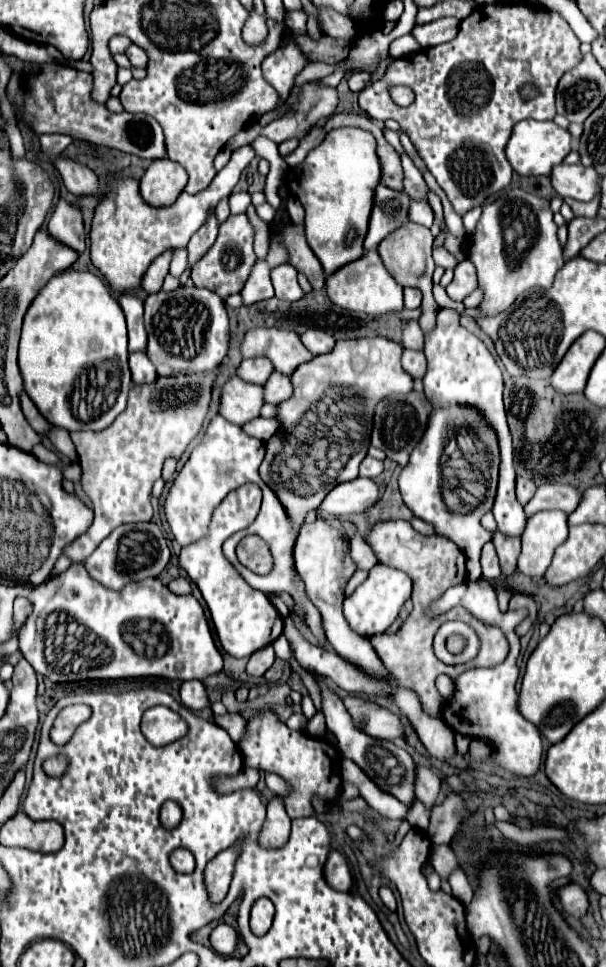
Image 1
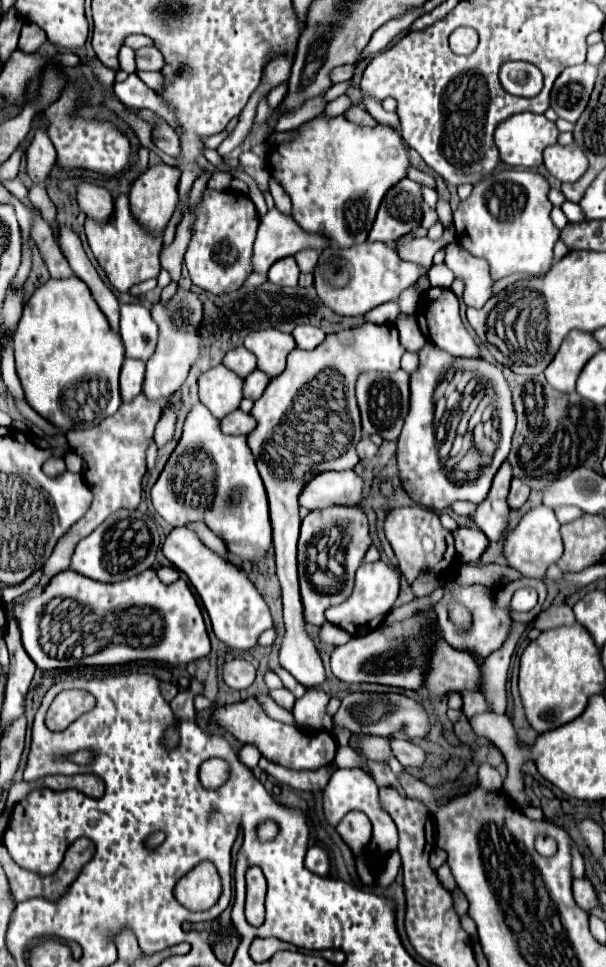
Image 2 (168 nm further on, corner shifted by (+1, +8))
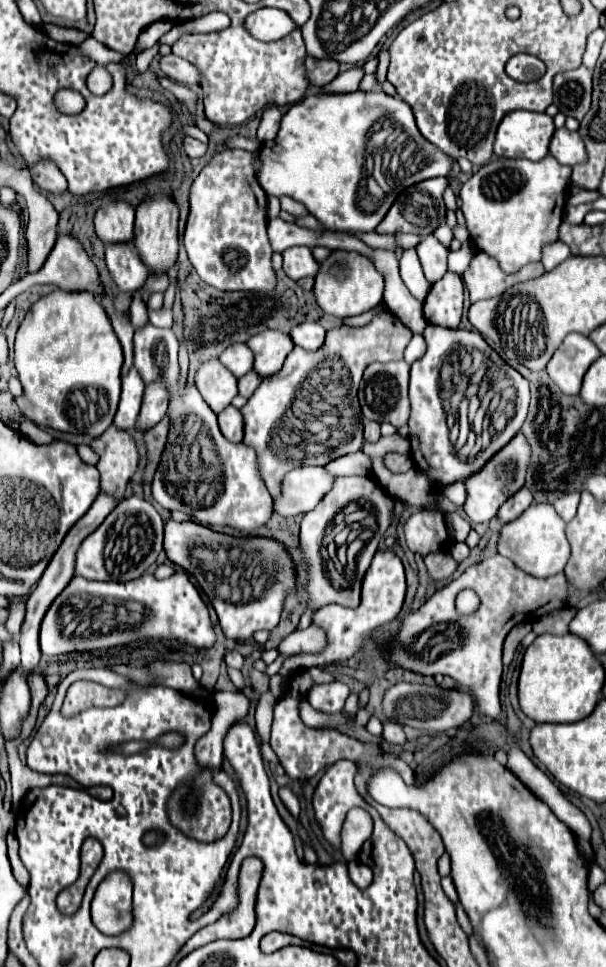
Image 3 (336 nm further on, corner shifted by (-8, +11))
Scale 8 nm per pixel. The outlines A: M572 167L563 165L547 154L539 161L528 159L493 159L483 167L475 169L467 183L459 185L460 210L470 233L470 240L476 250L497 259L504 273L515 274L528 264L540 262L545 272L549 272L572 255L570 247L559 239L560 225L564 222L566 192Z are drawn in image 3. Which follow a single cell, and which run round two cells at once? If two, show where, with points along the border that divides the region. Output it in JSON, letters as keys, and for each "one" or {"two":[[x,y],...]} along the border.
{"A":{"two":[[560,240],[550,242],[542,250],[540,261]]}}

